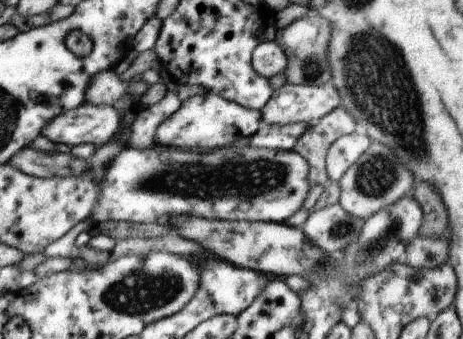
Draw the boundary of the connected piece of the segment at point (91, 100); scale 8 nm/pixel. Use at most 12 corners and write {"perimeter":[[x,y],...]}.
{"perimeter":[[110,68],[92,75],[84,104],[112,106],[128,82]]}

